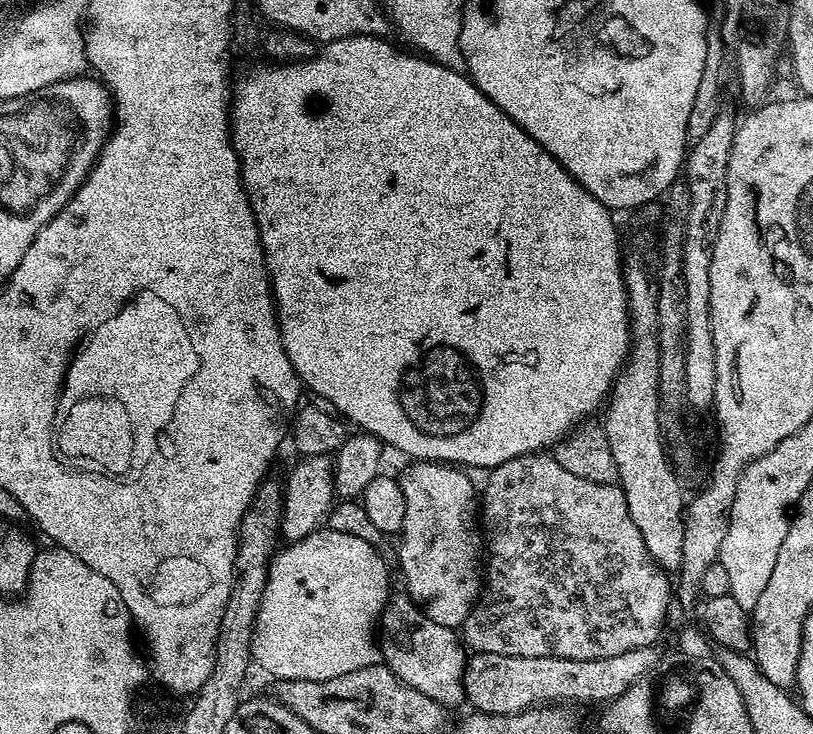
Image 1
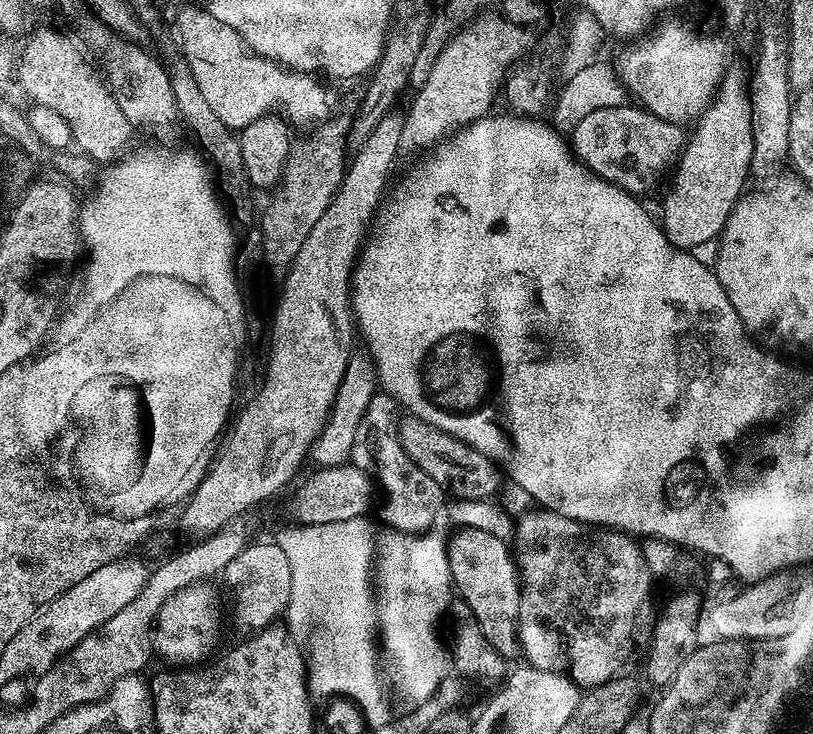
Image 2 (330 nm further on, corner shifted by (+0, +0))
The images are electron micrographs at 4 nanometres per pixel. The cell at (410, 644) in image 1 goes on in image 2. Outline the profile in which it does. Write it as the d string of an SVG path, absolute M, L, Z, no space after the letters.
M379 391L372 396L370 406L364 412L364 420L359 424L356 434L354 434L354 444L351 446L349 463L356 469L372 477L377 487L384 491L384 501L379 501L378 512L380 508L379 519L395 532L424 533L435 520L436 512L439 511L446 500L444 489L438 486L425 471L418 470L416 464L408 462L407 456L401 448L398 437L397 418L398 405L391 395L385 391Z

